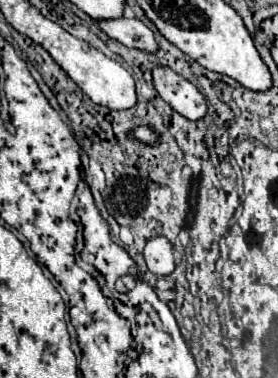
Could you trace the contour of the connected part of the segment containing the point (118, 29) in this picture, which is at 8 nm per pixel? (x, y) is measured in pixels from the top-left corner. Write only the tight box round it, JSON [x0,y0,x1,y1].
[97,16,157,52]

